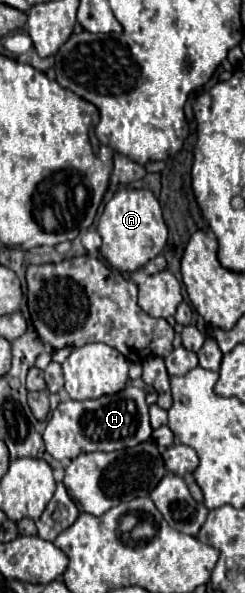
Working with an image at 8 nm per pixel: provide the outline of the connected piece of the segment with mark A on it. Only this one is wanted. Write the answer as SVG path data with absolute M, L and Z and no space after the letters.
M122 188L112 196L112 200L104 206L96 230L102 236L100 254L120 272L140 270L148 260L156 258L164 250L168 238L158 198L150 190L136 188Z

